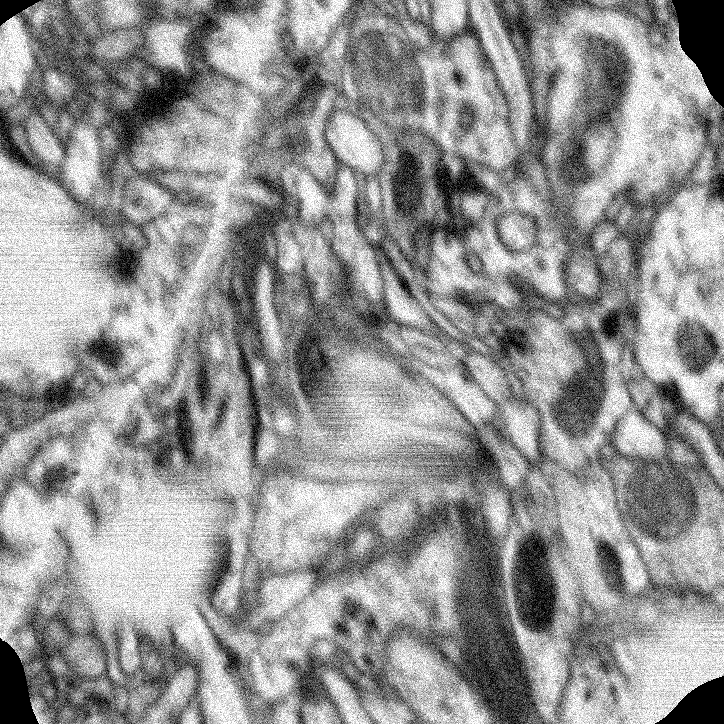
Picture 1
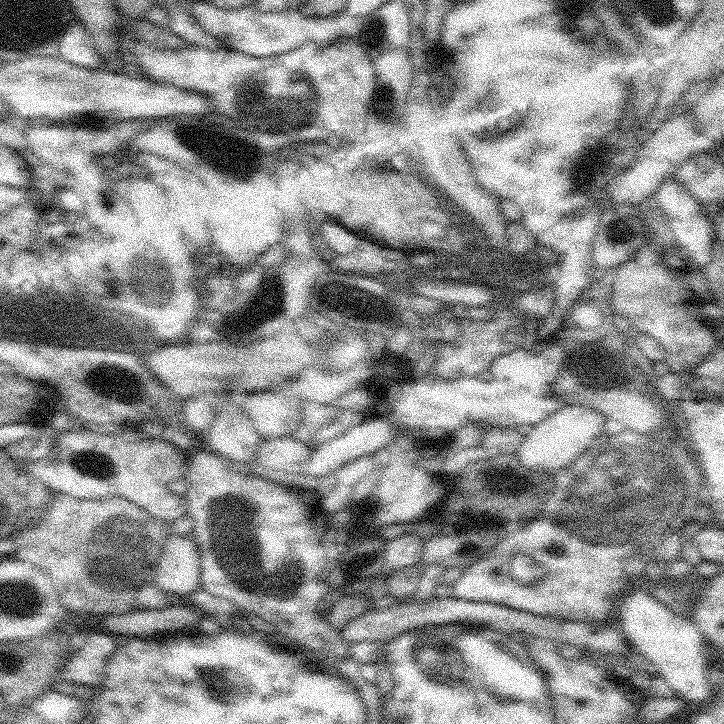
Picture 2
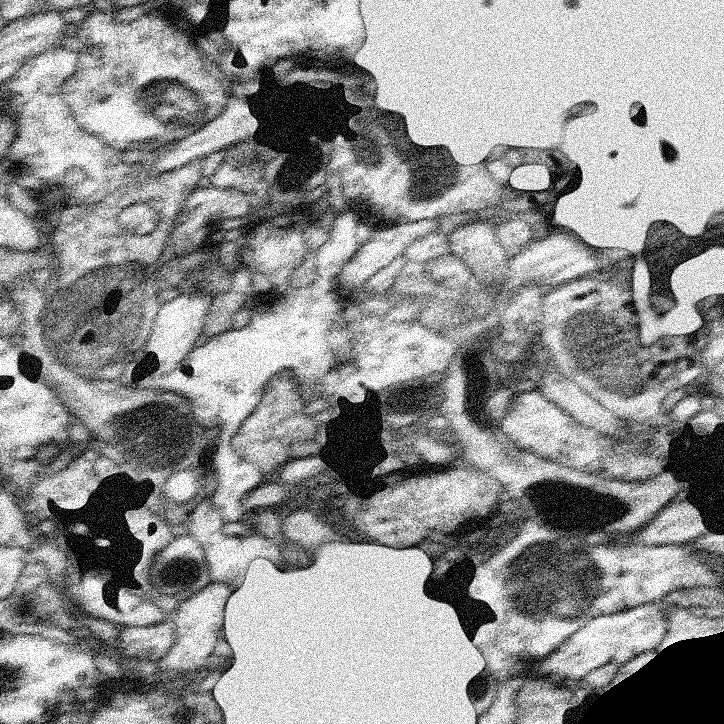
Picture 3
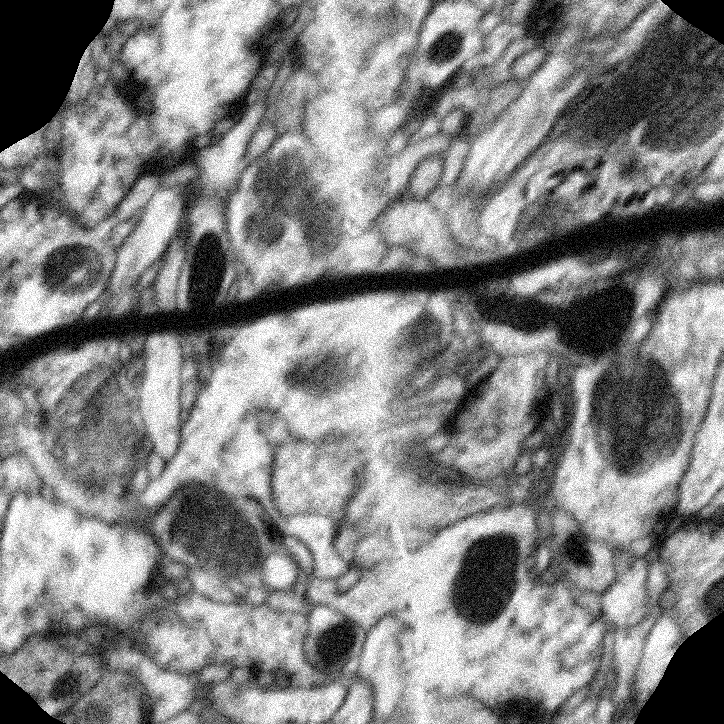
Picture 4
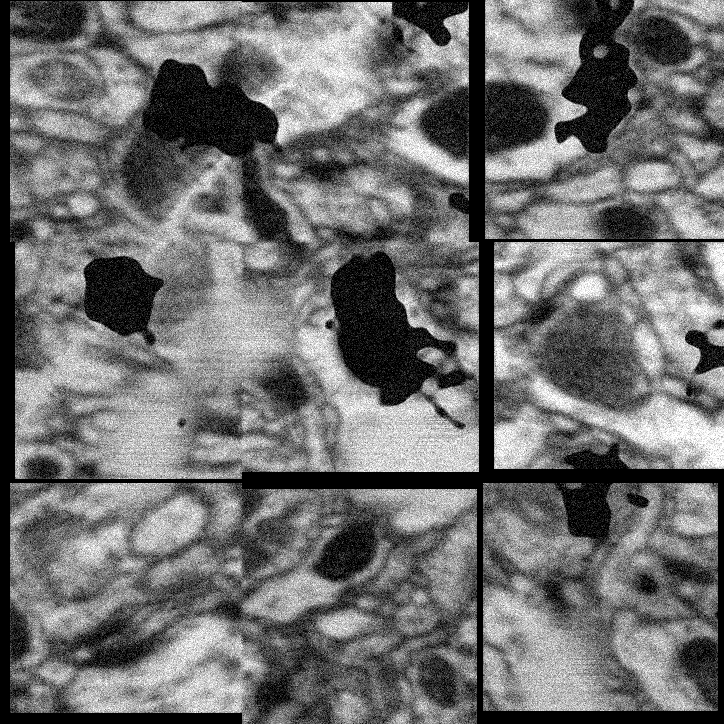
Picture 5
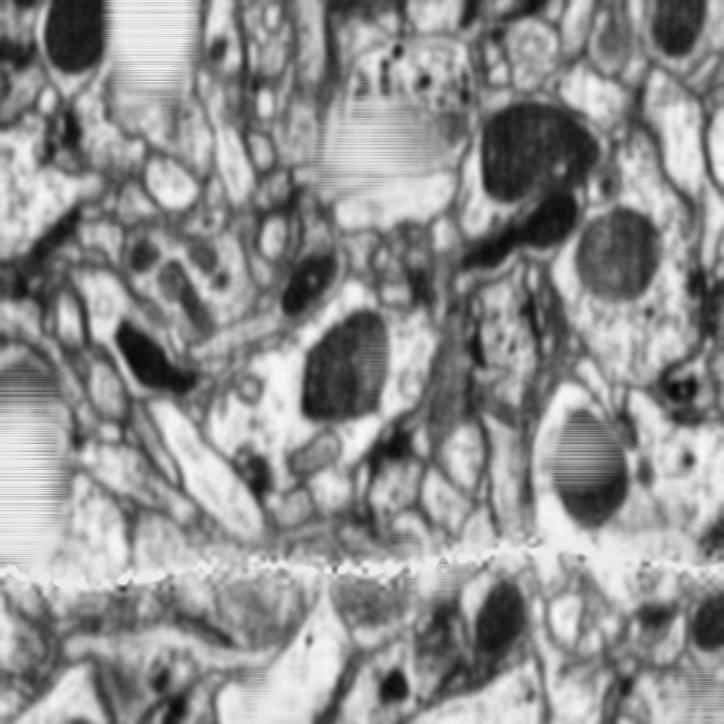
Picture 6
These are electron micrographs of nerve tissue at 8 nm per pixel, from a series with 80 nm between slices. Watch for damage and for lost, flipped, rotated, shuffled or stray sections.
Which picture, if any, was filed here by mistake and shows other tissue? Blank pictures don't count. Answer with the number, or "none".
none

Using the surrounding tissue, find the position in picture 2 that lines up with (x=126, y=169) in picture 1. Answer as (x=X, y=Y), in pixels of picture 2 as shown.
(x=647, y=240)

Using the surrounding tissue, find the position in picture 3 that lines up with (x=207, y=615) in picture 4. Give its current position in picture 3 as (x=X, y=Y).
(x=82, y=484)

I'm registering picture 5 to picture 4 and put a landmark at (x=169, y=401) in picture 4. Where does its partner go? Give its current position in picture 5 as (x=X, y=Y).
(x=498, y=433)

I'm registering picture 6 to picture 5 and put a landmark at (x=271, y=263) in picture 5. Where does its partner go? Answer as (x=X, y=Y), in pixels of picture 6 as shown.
(x=429, y=246)

